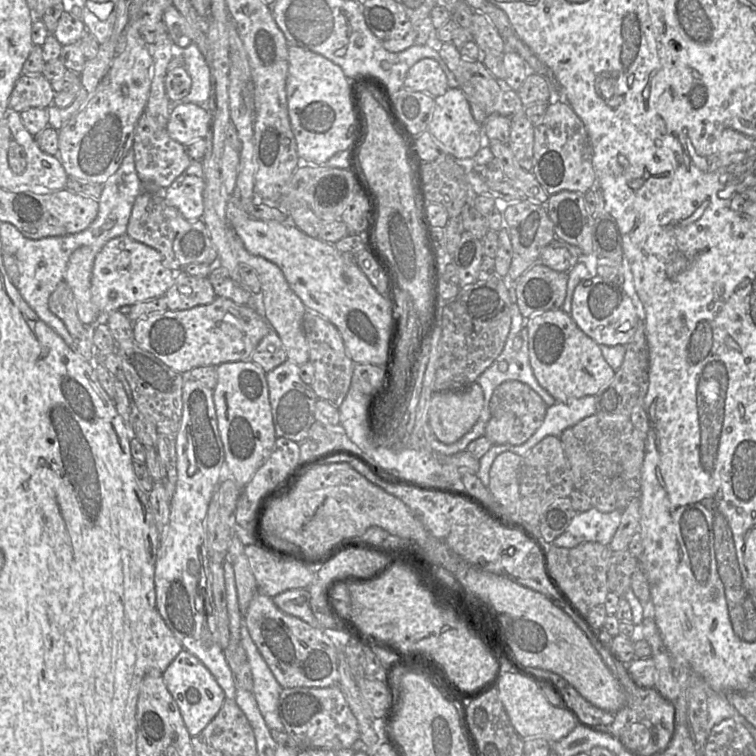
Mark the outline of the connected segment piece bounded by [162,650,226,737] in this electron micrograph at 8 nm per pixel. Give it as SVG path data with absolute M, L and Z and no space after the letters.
M182 650L162 673L163 680L174 698L189 734L194 737L213 720L226 700L222 688L210 671L193 654Z

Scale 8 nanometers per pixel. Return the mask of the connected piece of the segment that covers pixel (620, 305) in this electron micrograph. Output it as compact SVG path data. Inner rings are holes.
M600 276L581 281L572 297L570 316L577 326L599 345L627 345L636 332L637 309L622 286Z

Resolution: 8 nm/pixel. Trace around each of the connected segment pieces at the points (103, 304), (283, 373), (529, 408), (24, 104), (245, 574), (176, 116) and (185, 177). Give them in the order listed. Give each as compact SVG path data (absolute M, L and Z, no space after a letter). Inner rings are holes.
M128 235L108 241L97 253L92 269L91 296L102 315L138 302L163 297L174 284L176 272L163 265L161 254Z
M287 360L266 373L275 433L277 437L297 443L307 439L311 426L316 422L314 411L315 404L319 399L312 388L302 381L299 370L299 365Z
M505 381L495 388L489 401L492 416L501 416L506 412L516 415L513 435L508 444L525 443L542 425L547 404L527 384L520 381Z
M21 75L15 82L9 98L9 110L21 113L30 108L53 105L56 92L43 75Z
M235 533L227 554L235 583L243 624L282 688L326 688L337 685L338 662L336 648L322 629L314 628L295 616L281 611L272 597L259 592L252 573L245 545Z
M172 102L174 104L171 111L166 130L170 138L184 145L196 139L205 138L210 130L212 114L198 104Z
M192 160L189 167L166 189L161 191L166 202L189 221L200 220L203 211L205 181L201 160Z

